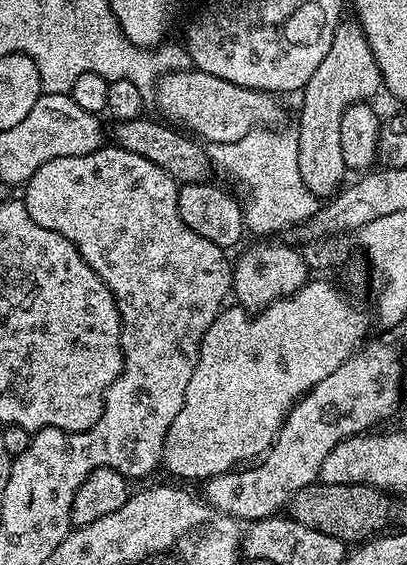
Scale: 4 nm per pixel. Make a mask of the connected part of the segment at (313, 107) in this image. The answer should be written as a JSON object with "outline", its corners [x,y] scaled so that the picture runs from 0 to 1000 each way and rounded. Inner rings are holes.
{"outline":[[[850,30],[833,41],[816,65],[816,81],[796,108],[786,108],[776,129],[757,136],[757,150],[742,156],[742,191],[732,196],[732,290],[737,313],[769,345],[811,349],[843,329],[840,315],[855,310],[845,292],[845,269],[835,258],[835,207],[870,182],[916,177],[929,154],[941,152],[939,131],[924,115],[914,80],[880,42],[877,32]]]}

